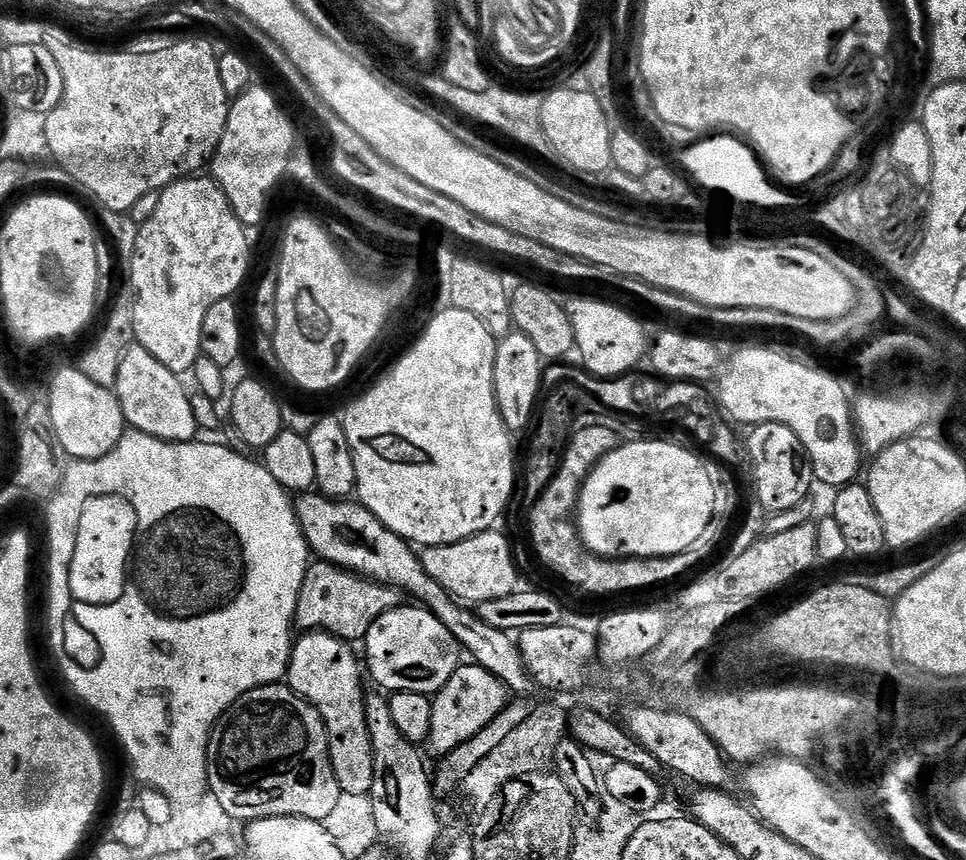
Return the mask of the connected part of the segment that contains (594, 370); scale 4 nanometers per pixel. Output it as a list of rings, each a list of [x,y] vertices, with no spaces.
[[[576,296],[572,301],[564,304],[570,326],[574,326],[574,338],[576,339],[575,351],[580,352],[584,364],[589,373],[597,378],[620,378],[628,372],[640,359],[645,359],[650,348],[650,336],[644,333],[644,328],[624,308],[616,304],[607,304],[604,300],[587,300],[584,296]]]

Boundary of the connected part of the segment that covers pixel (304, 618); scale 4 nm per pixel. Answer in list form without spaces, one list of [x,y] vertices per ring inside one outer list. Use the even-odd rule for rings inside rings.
[[[312,562],[308,565],[302,590],[298,594],[295,627],[304,632],[323,630],[339,640],[360,642],[382,614],[401,607],[405,600],[405,593],[377,580],[347,572],[337,564]]]

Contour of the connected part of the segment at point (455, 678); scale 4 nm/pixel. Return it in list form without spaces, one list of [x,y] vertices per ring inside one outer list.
[[[475,662],[461,663],[455,674],[442,686],[442,690],[431,697],[432,717],[430,732],[426,741],[427,747],[432,747],[436,758],[443,758],[452,752],[462,742],[474,738],[478,730],[490,726],[494,718],[510,703],[510,693],[490,670]]]

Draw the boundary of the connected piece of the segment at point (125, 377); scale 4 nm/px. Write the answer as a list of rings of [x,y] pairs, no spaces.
[[[129,344],[122,354],[122,362],[118,362],[118,378],[114,389],[125,421],[137,432],[145,432],[172,444],[195,441],[198,427],[191,408],[191,395],[189,390],[180,385],[180,380],[177,373],[162,366],[162,362],[158,362],[158,358],[154,358],[154,354],[147,352],[141,344]]]

